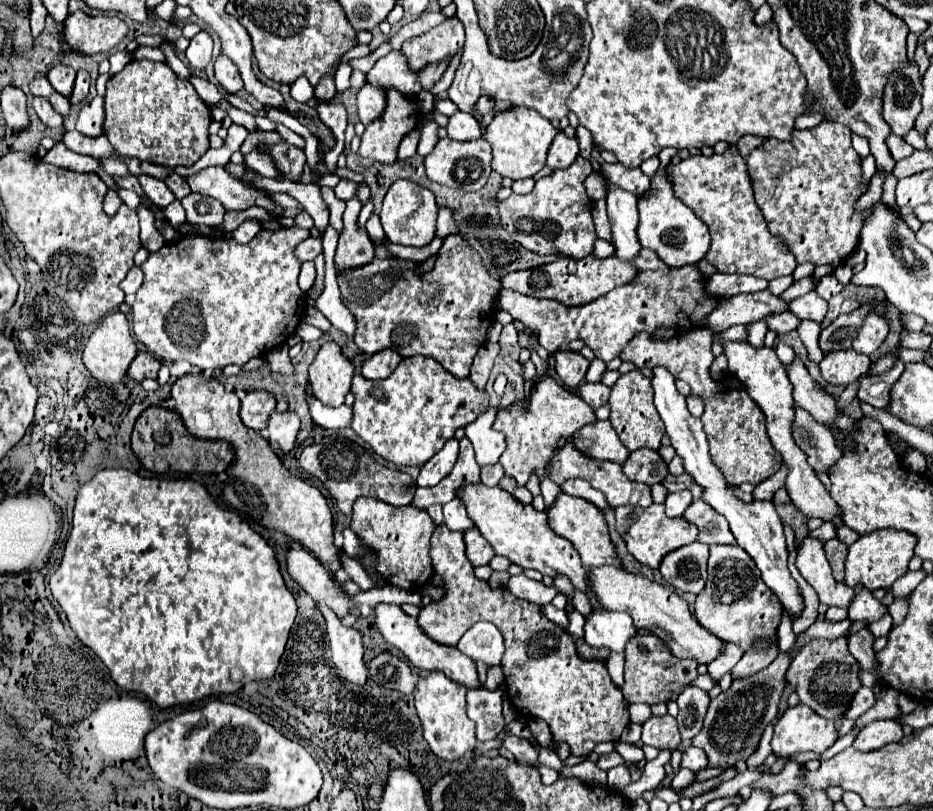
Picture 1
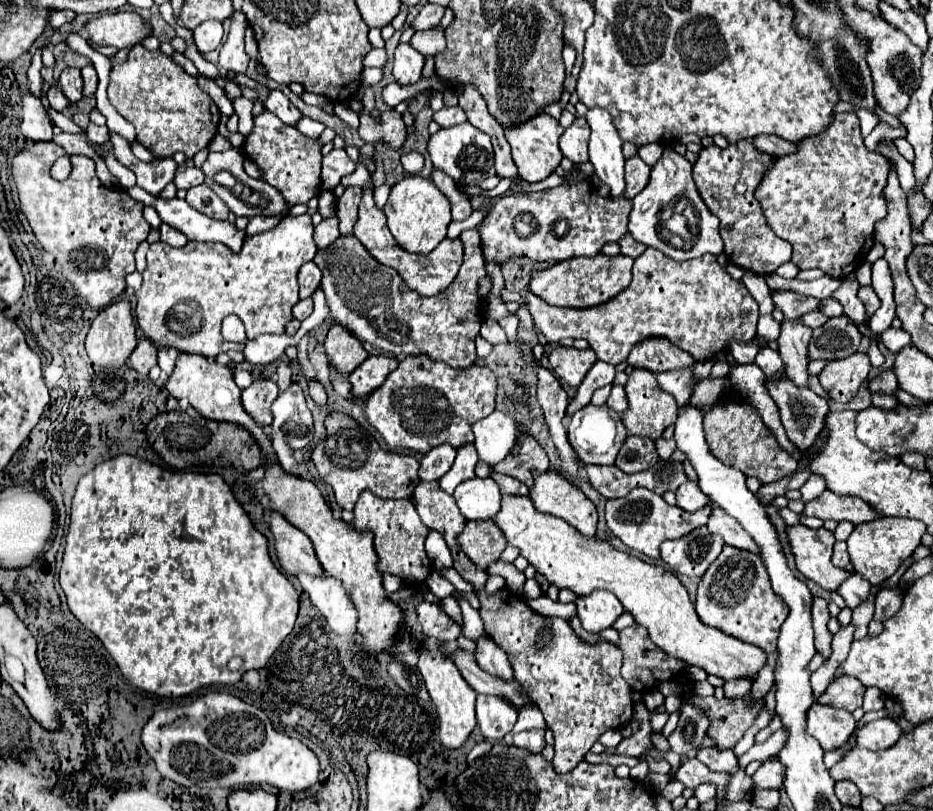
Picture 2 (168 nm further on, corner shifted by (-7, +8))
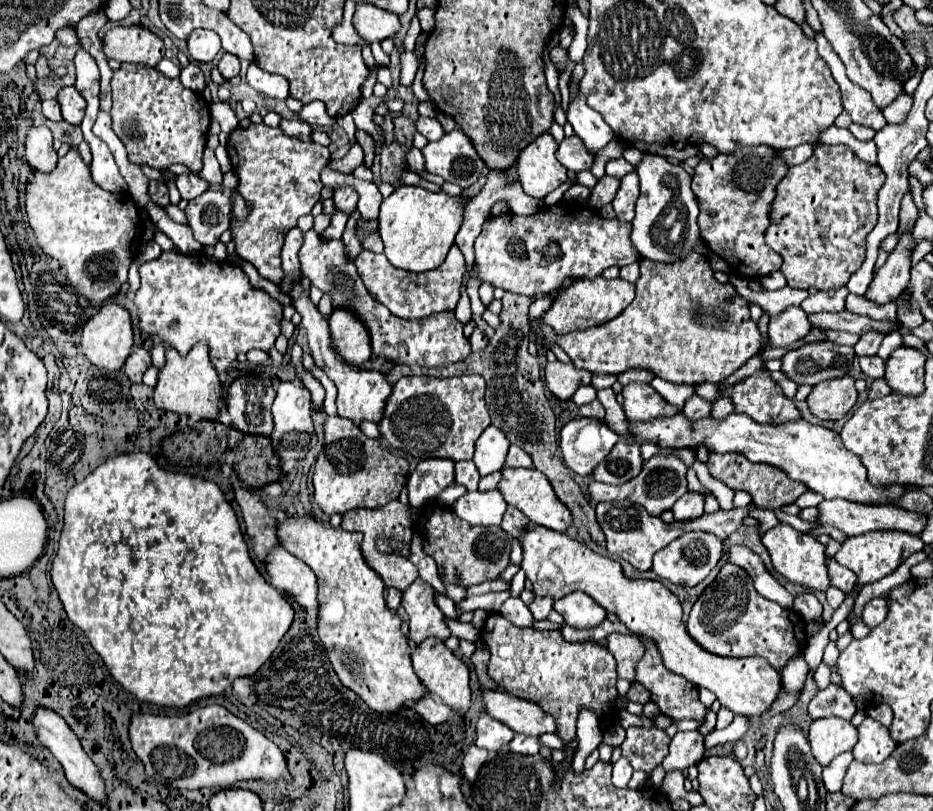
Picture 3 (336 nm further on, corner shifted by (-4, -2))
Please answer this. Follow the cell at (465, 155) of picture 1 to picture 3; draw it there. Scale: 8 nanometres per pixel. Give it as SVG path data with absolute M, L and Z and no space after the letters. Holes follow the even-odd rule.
M461 129L445 133L435 143L427 143L421 153L429 173L441 175L445 181L463 189L471 187L485 169L483 159Z

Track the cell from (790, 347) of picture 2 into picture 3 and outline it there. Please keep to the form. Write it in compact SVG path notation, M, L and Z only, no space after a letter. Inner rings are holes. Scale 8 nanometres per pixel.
M789 307L769 321L771 347L785 347L801 341L811 331L807 315L801 307Z

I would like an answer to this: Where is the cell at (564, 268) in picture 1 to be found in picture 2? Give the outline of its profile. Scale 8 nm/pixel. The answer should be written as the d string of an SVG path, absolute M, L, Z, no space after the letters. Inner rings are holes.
M626 255L618 257L572 257L562 263L552 265L546 271L538 271L532 275L530 291L544 299L548 305L554 307L574 307L574 309L586 309L596 307L612 297L616 297L620 291L624 291L632 281L632 263L634 259Z

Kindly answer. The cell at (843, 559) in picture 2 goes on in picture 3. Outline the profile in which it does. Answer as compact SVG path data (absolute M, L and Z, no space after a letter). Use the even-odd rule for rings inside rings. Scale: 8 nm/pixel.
M831 559L827 567L829 567L829 579L831 579L831 585L843 589L845 593L849 593L849 591L855 587L857 577L855 577L853 571L849 571L847 567L841 567L835 559Z

